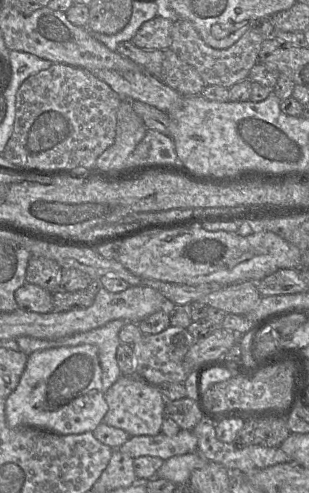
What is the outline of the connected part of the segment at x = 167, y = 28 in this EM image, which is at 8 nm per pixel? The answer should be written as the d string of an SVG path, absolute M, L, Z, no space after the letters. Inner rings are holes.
M156 16L141 25L131 42L145 50L168 49L172 44L173 24L169 18Z

